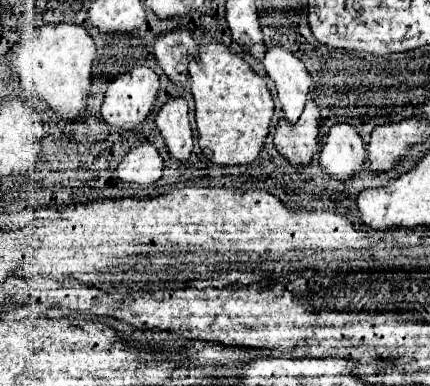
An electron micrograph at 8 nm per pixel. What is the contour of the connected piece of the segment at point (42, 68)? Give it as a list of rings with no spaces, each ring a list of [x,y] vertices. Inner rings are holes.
[[[60,22],[38,28],[38,34],[26,42],[24,54],[18,58],[20,64],[16,64],[26,96],[44,100],[60,120],[78,120],[84,114],[86,96],[90,94],[94,50],[94,40],[84,24]]]

